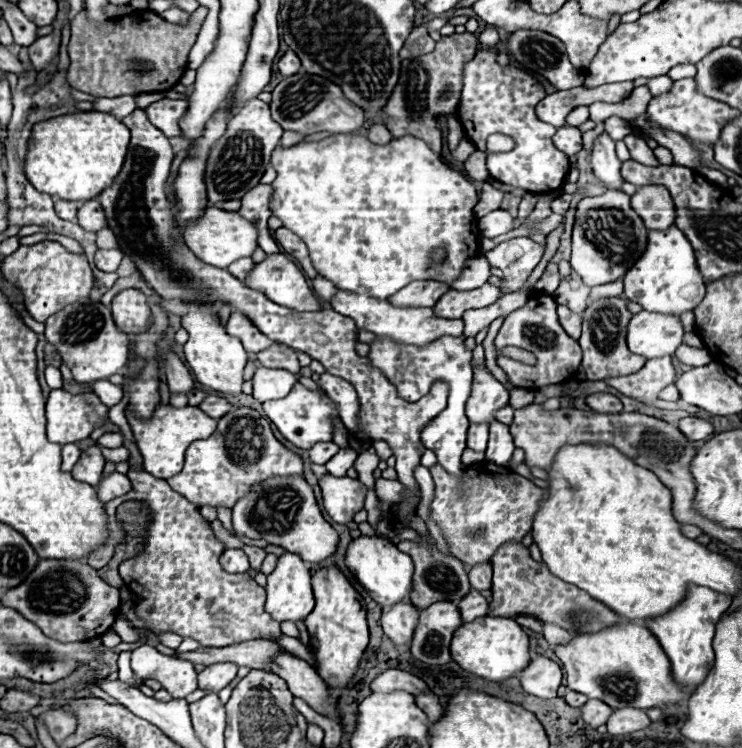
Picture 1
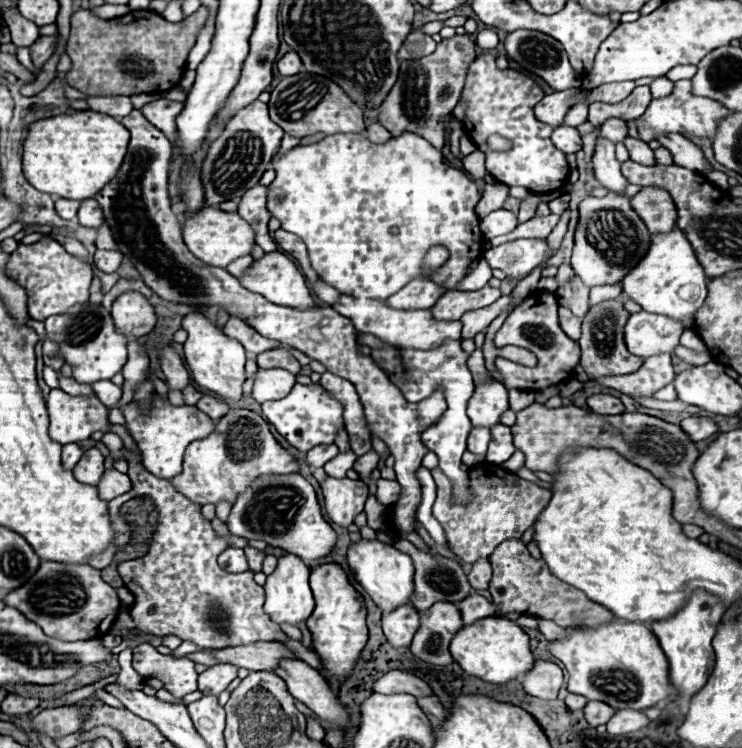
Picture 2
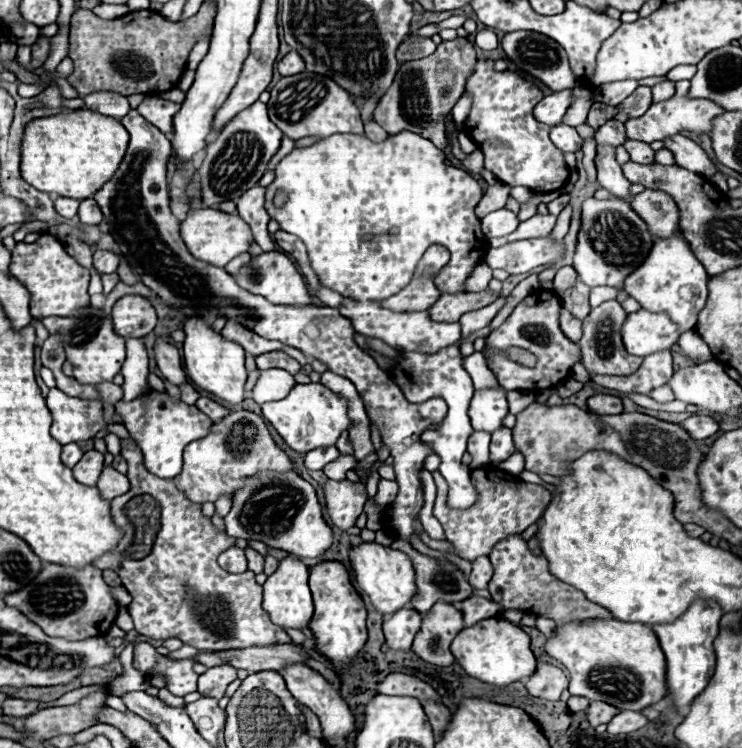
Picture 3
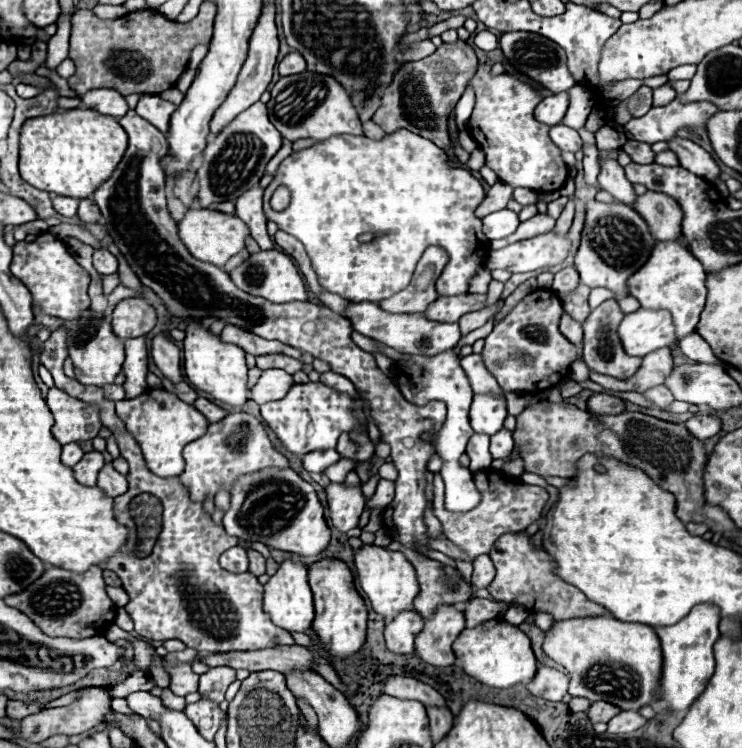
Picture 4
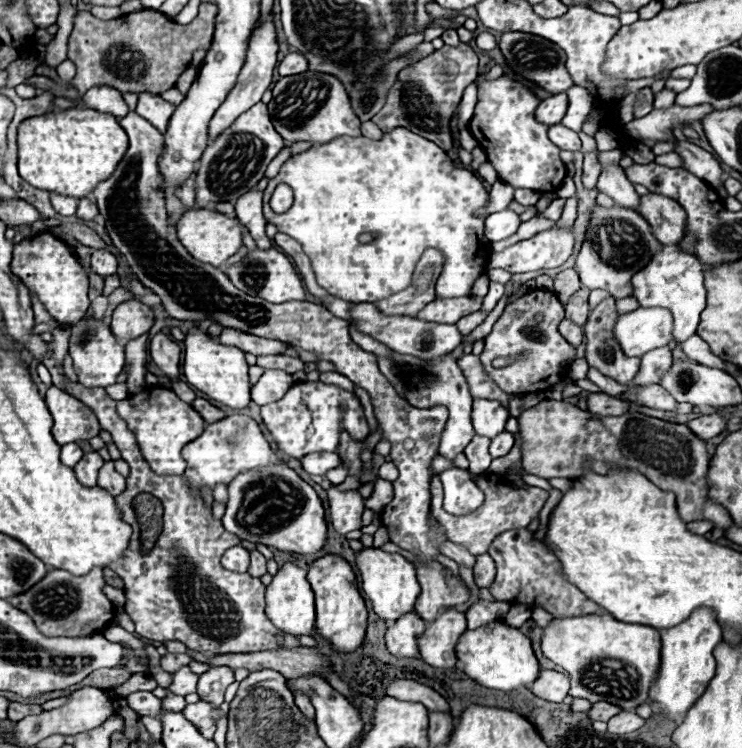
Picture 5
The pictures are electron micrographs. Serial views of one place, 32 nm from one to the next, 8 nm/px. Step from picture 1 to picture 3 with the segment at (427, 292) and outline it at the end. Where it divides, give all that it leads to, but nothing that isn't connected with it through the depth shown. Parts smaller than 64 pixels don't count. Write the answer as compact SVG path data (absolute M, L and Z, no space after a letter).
M412 280L404 290L400 290L400 294L386 298L382 306L394 312L400 312L400 310L418 312L418 310L428 310L438 298L440 298L440 290L436 290L436 284L432 280L428 282Z

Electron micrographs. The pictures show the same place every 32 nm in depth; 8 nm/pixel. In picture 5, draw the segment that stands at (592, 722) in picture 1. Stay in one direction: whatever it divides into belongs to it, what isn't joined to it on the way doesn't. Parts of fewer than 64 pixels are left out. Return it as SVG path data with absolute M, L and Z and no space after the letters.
M596 702L596 704L592 704L592 708L590 708L590 712L588 712L588 716L590 716L590 720L600 720L600 722L608 722L612 716L616 716L616 714L620 714L622 710L618 708L618 706L612 706L612 704L608 704L608 702Z

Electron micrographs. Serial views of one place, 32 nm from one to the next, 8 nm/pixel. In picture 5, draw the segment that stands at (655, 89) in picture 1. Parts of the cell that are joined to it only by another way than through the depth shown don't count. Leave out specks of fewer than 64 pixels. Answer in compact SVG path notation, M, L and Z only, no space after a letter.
M662 88L660 92L654 94L654 108L668 108L668 106L672 106L674 98L676 98L676 92L672 92L668 88Z

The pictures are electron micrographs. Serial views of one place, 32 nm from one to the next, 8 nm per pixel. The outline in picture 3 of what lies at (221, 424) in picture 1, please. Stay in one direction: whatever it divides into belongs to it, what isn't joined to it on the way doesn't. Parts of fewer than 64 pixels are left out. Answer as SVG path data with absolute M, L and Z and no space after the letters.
M238 410L214 424L206 438L194 440L186 446L184 470L174 478L174 482L192 502L204 504L216 502L220 496L228 496L232 500L232 494L244 486L246 478L268 470L290 472L294 470L294 464L288 454L276 446L262 416L248 410Z

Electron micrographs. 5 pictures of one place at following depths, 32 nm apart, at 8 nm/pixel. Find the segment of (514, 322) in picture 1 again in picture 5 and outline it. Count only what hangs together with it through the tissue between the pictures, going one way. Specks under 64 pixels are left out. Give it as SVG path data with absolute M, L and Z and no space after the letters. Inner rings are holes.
M532 290L514 304L510 304L506 312L496 320L492 332L484 338L486 344L484 352L480 354L480 360L490 378L506 394L530 394L562 382L568 364L576 360L576 348L564 342L564 338L558 332L558 324L562 318L564 318L564 306L558 302L554 292ZM538 314L542 316L540 322L536 320ZM512 354L524 354L524 360L516 360L504 368L492 366L494 358L506 358Z

